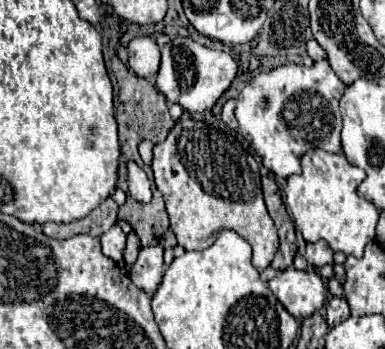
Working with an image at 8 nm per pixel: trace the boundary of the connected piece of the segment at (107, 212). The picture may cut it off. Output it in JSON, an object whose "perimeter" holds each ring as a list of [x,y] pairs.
{"perimeter":[[[109,197],[105,199],[101,205],[97,205],[87,217],[73,221],[73,223],[43,223],[41,229],[43,233],[47,233],[47,237],[55,237],[55,239],[67,239],[79,233],[87,233],[91,237],[101,237],[107,229],[111,229],[117,221],[117,209],[119,205]]]}

